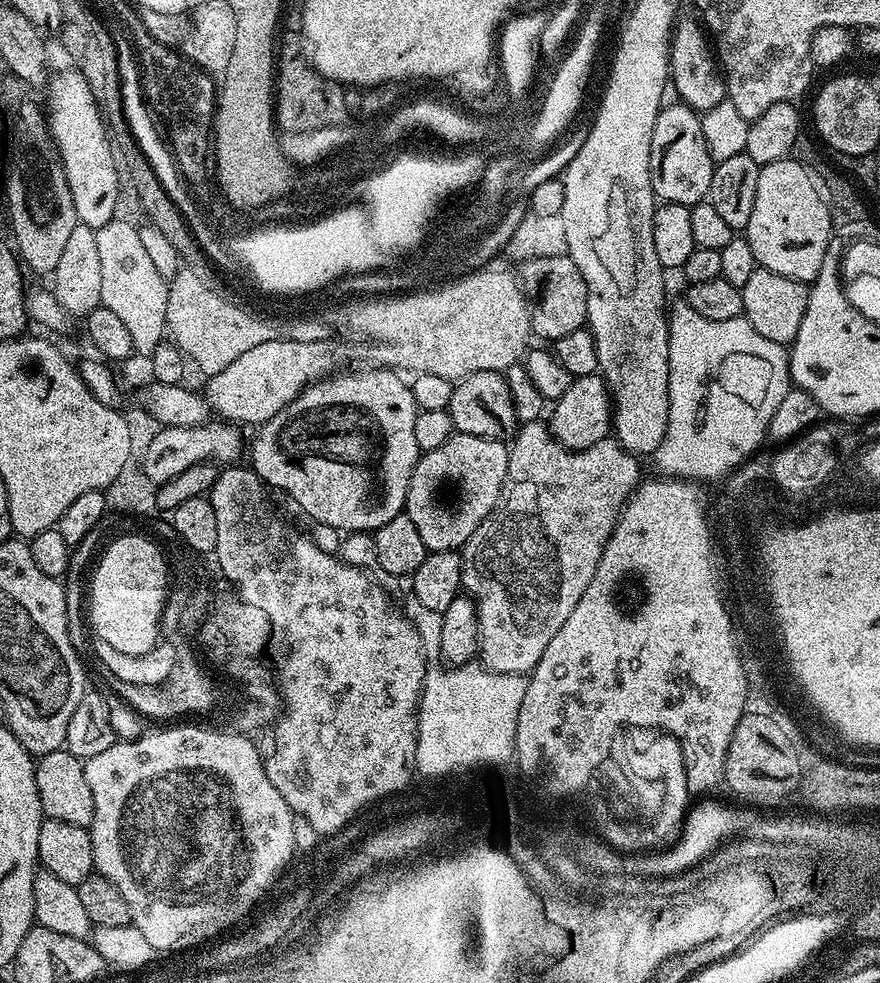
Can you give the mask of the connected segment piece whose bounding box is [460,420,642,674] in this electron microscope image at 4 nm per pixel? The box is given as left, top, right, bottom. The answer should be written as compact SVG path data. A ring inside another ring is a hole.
M532 420L529 424L521 423L519 425L508 450L506 478L498 502L492 508L492 513L478 526L478 530L474 530L474 534L470 534L470 538L460 552L460 561L462 562L460 586L467 595L472 597L472 603L476 605L478 626L480 627L478 656L489 672L528 674L535 668L536 663L542 658L542 650L546 650L546 646L550 646L550 638L554 638L554 634L558 634L558 630L562 630L566 618L570 618L574 606L578 606L578 598L582 598L582 594L586 594L586 586L590 586L590 578L594 578L594 570L598 570L602 550L612 536L614 526L620 518L620 511L628 503L628 497L636 491L636 485L641 483L642 475L640 476L639 463L641 464L641 461L633 453L625 450L619 440L615 438L594 442L594 446L590 446L586 450L573 452L570 448L562 447L553 438L549 425L545 421L543 424L540 420Z

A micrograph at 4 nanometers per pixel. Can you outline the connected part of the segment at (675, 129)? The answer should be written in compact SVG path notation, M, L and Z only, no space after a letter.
M683 102L661 108L650 138L650 182L657 197L669 204L700 203L710 190L713 167L696 109Z

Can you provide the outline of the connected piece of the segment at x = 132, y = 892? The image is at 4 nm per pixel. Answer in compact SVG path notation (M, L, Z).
M184 722L181 728L176 726L160 726L157 732L148 732L137 740L121 739L110 750L102 750L102 754L94 754L94 758L84 761L86 782L90 785L90 794L94 794L94 818L92 827L88 829L94 850L93 869L105 876L114 886L118 886L122 898L126 898L126 906L130 906L131 924L146 937L146 942L157 953L170 952L180 954L183 948L195 949L207 945L225 934L231 933L252 912L252 907L271 890L280 876L280 871L292 860L297 851L294 838L294 814L290 806L286 806L286 798L274 790L270 778L266 778L266 770L261 749L256 749L255 739L229 730L219 732L216 728L199 728L196 724Z

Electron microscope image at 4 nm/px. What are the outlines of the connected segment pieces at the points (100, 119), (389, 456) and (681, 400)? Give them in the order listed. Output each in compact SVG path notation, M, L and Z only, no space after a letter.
M79 70L65 75L53 75L46 85L46 123L52 141L62 158L66 182L74 198L77 221L91 228L106 226L117 215L116 203L121 203L119 172L110 154L109 129L105 117L96 103L87 79Z
M372 366L369 372L344 372L341 376L329 374L323 380L316 381L315 384L308 385L303 392L294 398L294 402L287 404L274 418L270 418L265 424L259 425L256 441L251 441L250 456L252 452L252 469L255 475L269 489L277 488L280 492L285 492L302 511L308 516L313 516L320 524L325 524L328 528L345 528L345 533L375 533L377 528L386 526L390 518L401 515L405 511L408 503L408 487L410 478L416 469L416 463L421 458L420 447L414 438L414 418L418 411L414 402L414 394L407 379L403 380L403 375L389 370L384 366Z
M687 302L671 305L668 317L668 341L670 342L670 358L668 359L668 421L666 422L666 434L662 442L656 448L654 461L660 467L659 471L665 476L674 476L682 480L693 482L705 482L704 480L723 481L725 477L743 465L760 448L760 443L765 443L770 418L774 418L774 410L778 410L782 398L786 398L790 387L790 377L788 375L789 349L778 342L770 342L770 338L762 338L754 326L745 320L743 316L729 318L726 322L710 322L710 318L702 318L698 310L694 310Z

